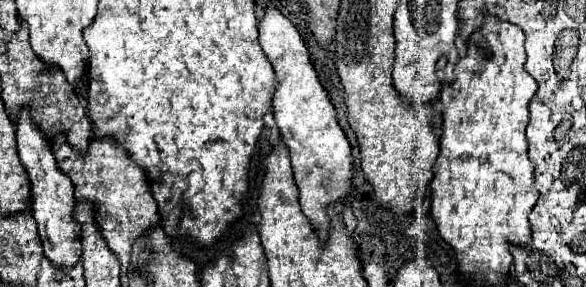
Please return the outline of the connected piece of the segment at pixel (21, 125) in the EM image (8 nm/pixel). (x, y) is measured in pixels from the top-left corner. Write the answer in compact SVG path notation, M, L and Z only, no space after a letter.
M21 110L17 118L17 148L19 160L27 170L31 182L31 196L33 196L33 218L37 222L39 238L45 250L45 258L49 258L57 268L73 268L81 256L81 240L79 240L79 224L73 218L75 196L73 196L73 182L69 176L61 174L55 164L55 156L51 152L49 142L45 142L43 134L29 122L29 110Z

